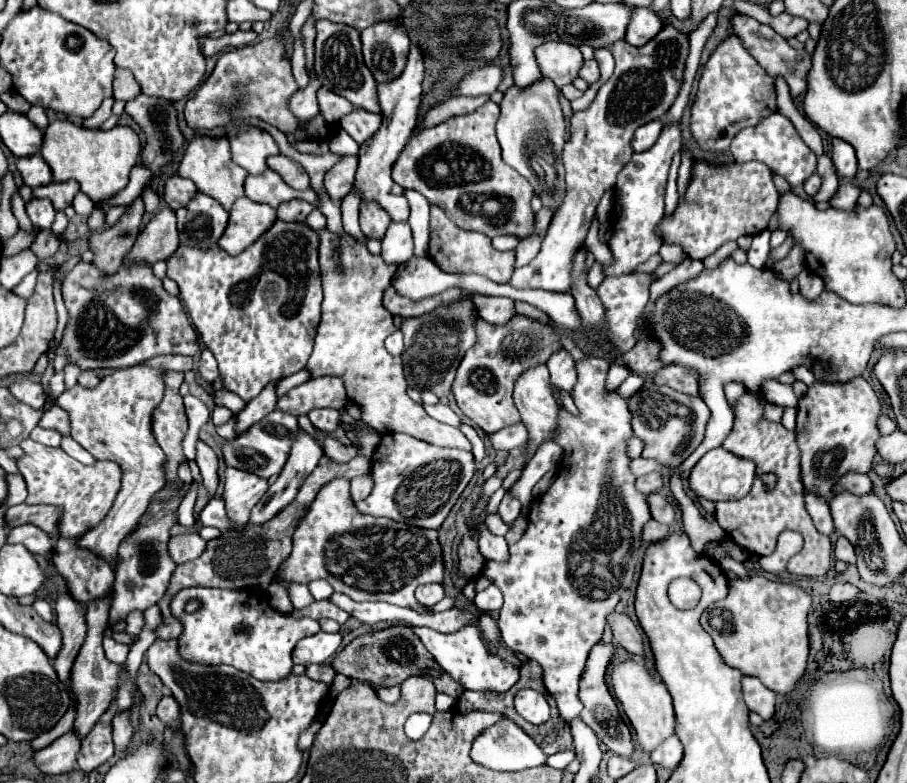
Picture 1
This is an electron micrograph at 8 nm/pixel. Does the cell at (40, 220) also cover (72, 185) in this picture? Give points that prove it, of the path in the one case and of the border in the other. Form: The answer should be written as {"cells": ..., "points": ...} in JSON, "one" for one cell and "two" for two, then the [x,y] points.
{"cells":"two","points":[[33,197],[49,198],[52,201],[52,204],[54,205],[56,211]]}

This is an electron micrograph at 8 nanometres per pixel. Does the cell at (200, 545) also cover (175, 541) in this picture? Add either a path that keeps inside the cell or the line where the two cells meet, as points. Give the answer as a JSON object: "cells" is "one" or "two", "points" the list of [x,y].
{"cells":"one","points":[[188,542]]}

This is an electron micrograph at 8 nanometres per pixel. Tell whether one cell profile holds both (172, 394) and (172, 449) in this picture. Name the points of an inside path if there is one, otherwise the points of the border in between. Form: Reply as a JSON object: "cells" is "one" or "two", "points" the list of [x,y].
{"cells":"one","points":[[170,422]]}

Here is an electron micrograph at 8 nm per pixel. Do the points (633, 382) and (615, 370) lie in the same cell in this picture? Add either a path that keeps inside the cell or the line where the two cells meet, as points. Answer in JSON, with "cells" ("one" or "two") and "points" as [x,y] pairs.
{"cells":"two","points":[[615,392],[616,388],[618,388],[618,386],[622,382],[624,382],[624,380],[631,373]]}

